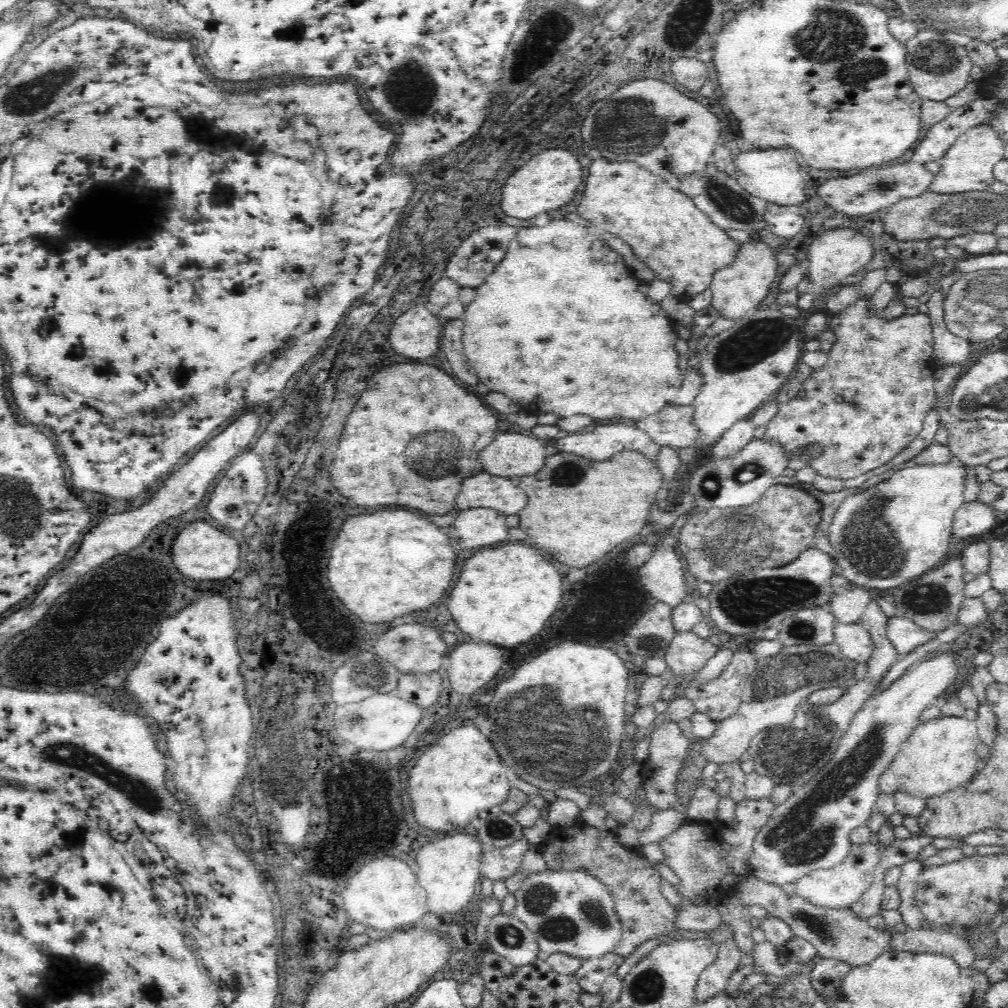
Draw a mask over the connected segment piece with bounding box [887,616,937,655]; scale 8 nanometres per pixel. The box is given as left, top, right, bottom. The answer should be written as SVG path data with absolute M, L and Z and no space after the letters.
M894 616L887 624L887 637L900 654L907 655L917 646L932 640L937 632L928 632L920 628L912 619L906 616Z

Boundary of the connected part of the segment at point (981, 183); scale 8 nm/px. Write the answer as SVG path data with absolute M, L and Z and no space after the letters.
M988 123L970 128L965 134L958 136L958 140L954 141L939 160L940 171L935 175L929 190L942 195L989 190L995 178L994 166L1005 159L1004 143Z

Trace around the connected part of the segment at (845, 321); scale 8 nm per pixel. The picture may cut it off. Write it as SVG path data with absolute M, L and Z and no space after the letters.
M860 296L856 299L854 304L848 306L844 310L841 310L838 314L830 316L829 326L834 332L836 341L833 347L829 350L829 357L827 363L819 368L813 370L812 374L801 384L798 395L791 398L788 402L778 404L778 412L774 415L774 418L765 427L765 433L762 439L768 441L776 440L782 449L786 451L786 457L792 459L796 455L798 450L802 450L808 446L808 444L819 444L822 447L822 454L818 458L808 460L808 466L814 468L821 476L827 478L840 478L841 480L850 480L850 478L856 478L866 472L874 471L876 468L881 467L884 464L892 461L894 457L903 451L908 444L910 444L917 434L923 428L923 422L927 412L930 408L933 408L933 400L936 393L934 388L934 372L937 368L937 362L933 354L933 326L930 318L924 313L917 313L913 315L903 315L899 320L888 320L882 316L882 312L876 313L873 310L869 311L868 307L871 304L871 296Z

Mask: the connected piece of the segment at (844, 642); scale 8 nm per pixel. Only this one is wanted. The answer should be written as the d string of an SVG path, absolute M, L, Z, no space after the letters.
M860 623L834 625L834 643L846 658L867 664L870 660L874 643L870 633Z

